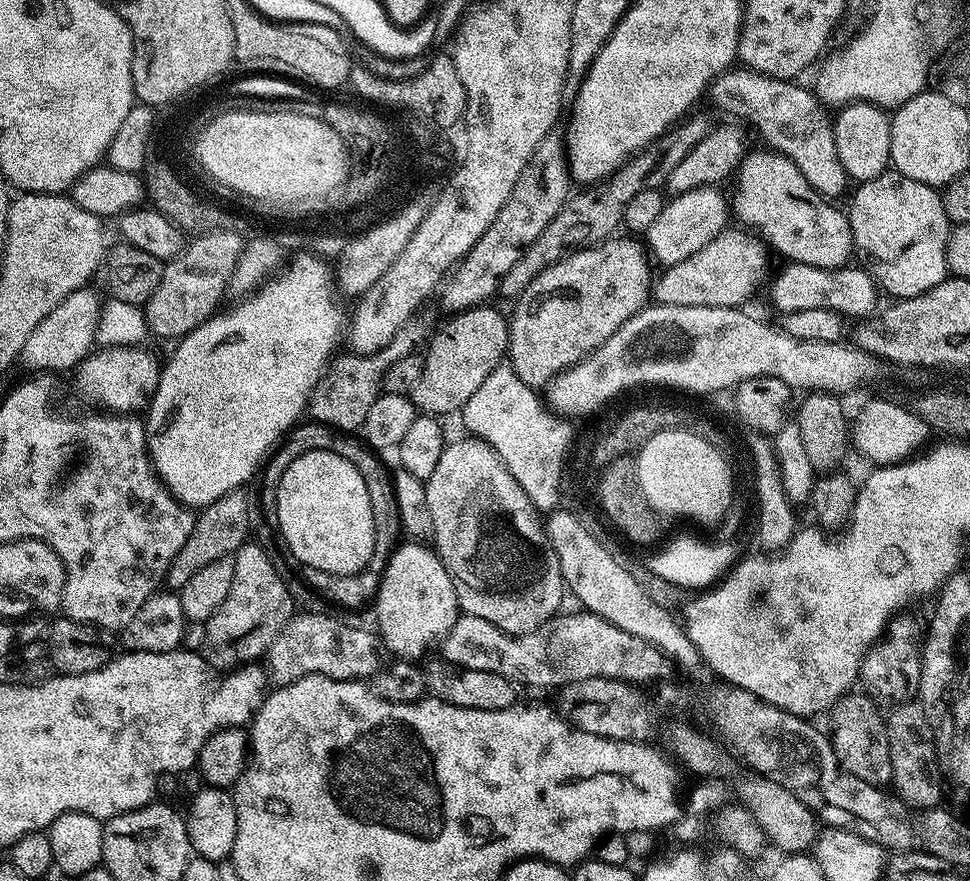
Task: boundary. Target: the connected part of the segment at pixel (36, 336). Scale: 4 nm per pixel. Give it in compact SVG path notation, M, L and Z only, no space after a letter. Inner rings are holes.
M92 286L74 290L74 294L62 298L62 302L58 302L58 306L54 306L54 310L50 310L50 314L46 314L46 318L42 318L38 326L34 326L30 338L26 338L26 346L22 353L23 363L26 362L30 367L36 368L32 370L41 370L46 374L77 369L96 344L101 307L102 299L100 300L99 294Z

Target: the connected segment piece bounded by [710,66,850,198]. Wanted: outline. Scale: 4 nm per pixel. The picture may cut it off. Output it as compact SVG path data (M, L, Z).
M733 66L713 82L711 96L718 107L728 108L730 115L737 116L732 118L753 124L768 143L765 145L771 151L790 158L790 162L798 166L802 178L806 178L820 196L837 198L844 191L849 191L850 181L842 166L842 158L838 158L838 146L834 146L833 117L829 109L821 104L815 91L808 89L807 92L800 82L779 80L753 72L750 68Z

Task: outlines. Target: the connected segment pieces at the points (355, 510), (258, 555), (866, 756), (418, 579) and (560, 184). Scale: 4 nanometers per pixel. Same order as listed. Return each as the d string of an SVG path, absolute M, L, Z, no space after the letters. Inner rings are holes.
M312 448L311 450L301 451L300 454L301 456L293 455L289 459L285 473L282 474L281 482L278 483L277 488L278 536L282 541L283 547L284 544L288 547L288 550L286 550L287 555L293 561L296 559L300 566L316 567L318 570L328 571L332 575L354 575L364 571L369 562L371 562L371 556L374 554L374 521L370 508L370 496L367 494L366 483L363 482L362 475L355 469L355 466L347 461L346 456L339 451Z
M253 542L244 543L234 553L234 582L230 582L230 594L226 594L220 609L206 621L202 655L213 668L235 670L259 661L293 620L294 607L285 577L278 575L272 567L272 559Z
M849 694L836 702L831 709L832 732L830 739L832 749L838 758L841 769L862 781L877 786L888 786L892 783L892 762L890 760L890 738L885 713L880 713L877 701L871 695L856 696Z
M424 542L401 543L388 558L388 564L384 567L384 574L380 577L380 586L374 597L376 604L376 620L380 623L378 635L385 649L390 648L396 655L408 662L416 662L424 656L432 647L439 645L445 636L452 633L452 627L457 616L461 615L460 603L454 590L454 582L442 566L439 554L435 547L426 545Z
M559 135L547 136L538 146L538 150L530 158L526 170L522 170L522 178L514 182L514 190L510 190L510 198L506 198L506 206L498 210L498 218L486 226L486 234L474 242L474 246L466 253L458 267L451 273L453 309L464 311L467 308L478 308L489 303L488 300L500 291L500 283L506 274L510 274L510 266L522 258L522 254L550 226L554 214L562 210L567 202L570 189L570 169L566 157L564 141Z

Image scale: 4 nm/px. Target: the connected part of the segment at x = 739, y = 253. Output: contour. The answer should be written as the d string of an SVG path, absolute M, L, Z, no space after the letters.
M744 230L732 231L720 232L706 246L702 246L698 254L690 254L690 258L682 258L682 262L667 265L661 271L664 273L661 276L659 273L654 280L655 303L666 306L740 308L763 276L769 253L755 235Z

